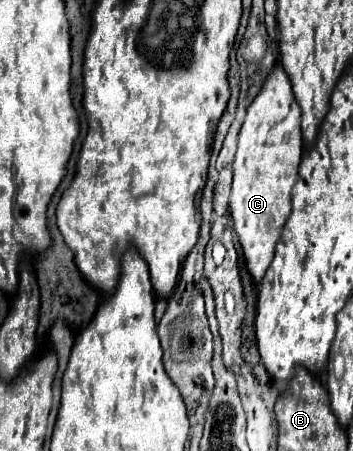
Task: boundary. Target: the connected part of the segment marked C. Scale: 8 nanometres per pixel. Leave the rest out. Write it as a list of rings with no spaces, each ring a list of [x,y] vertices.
[[[277,63],[275,69],[271,71],[271,75],[265,79],[261,93],[257,93],[257,97],[251,101],[245,121],[241,125],[241,133],[237,139],[237,153],[235,153],[235,161],[233,161],[233,189],[231,189],[231,203],[229,203],[229,211],[233,217],[233,227],[237,231],[239,243],[243,247],[243,255],[249,267],[249,273],[253,275],[253,279],[259,283],[273,259],[275,253],[275,245],[281,237],[281,227],[285,225],[287,217],[289,217],[289,209],[291,209],[291,189],[297,181],[297,169],[299,169],[299,161],[301,161],[301,153],[303,153],[303,135],[301,135],[301,109],[293,97],[293,89],[291,89],[291,81],[287,77],[287,73],[283,71],[283,67]]]

